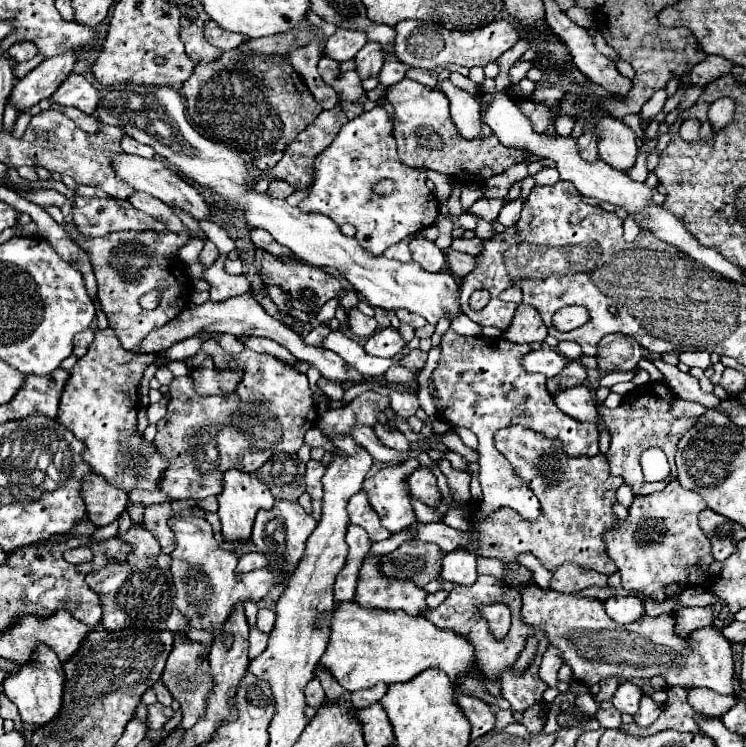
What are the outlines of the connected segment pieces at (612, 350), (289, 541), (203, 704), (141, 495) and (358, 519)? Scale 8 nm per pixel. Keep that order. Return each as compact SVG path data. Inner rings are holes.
M607 334L599 342L597 362L601 372L635 370L641 358L643 358L643 348L635 342L635 338L627 334Z
M277 500L273 508L257 512L251 540L255 542L259 552L267 554L269 568L273 568L275 572L285 572L285 570L291 570L301 560L305 552L305 542L309 534L315 530L315 526L317 522L299 506L299 502Z
M177 634L175 636L175 646L173 652L167 658L165 670L163 670L163 684L167 686L167 690L171 692L171 696L181 704L181 712L183 712L183 720L181 720L181 728L189 730L191 726L197 724L197 718L201 718L205 714L207 708L207 700L211 694L213 687L213 676L211 676L211 664L209 660L203 656L205 646L201 642L193 642L189 640L185 634Z
M131 490L129 494L131 502L143 502L143 504L159 504L159 502L171 502L171 498L165 492L147 492L147 490Z
M361 490L357 496L353 496L347 504L347 512L353 524L361 526L371 540L385 540L391 536L389 530L385 530L377 518L377 512L371 508L367 492Z

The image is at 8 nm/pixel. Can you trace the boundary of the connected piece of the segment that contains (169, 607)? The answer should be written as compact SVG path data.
M139 524L123 534L117 534L123 542L131 546L125 562L107 562L99 572L85 576L85 582L97 590L103 606L101 624L105 630L121 630L127 626L153 628L153 630L171 630L183 632L189 628L189 618L183 616L175 606L175 590L171 578L171 556L161 552L159 542Z

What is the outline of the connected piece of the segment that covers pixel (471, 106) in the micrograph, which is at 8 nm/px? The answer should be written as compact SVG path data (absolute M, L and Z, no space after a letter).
M449 80L441 82L439 88L441 88L441 92L445 92L445 96L451 102L451 118L453 118L453 124L457 126L459 134L467 140L479 138L481 136L479 102L471 94L465 94L465 90L455 88Z

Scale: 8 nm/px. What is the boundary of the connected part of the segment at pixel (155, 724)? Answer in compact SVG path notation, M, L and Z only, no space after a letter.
M159 702L151 704L147 710L149 710L149 716L147 716L147 720L149 720L149 728L153 728L153 730L161 730L163 724L173 716L173 710L161 706Z

